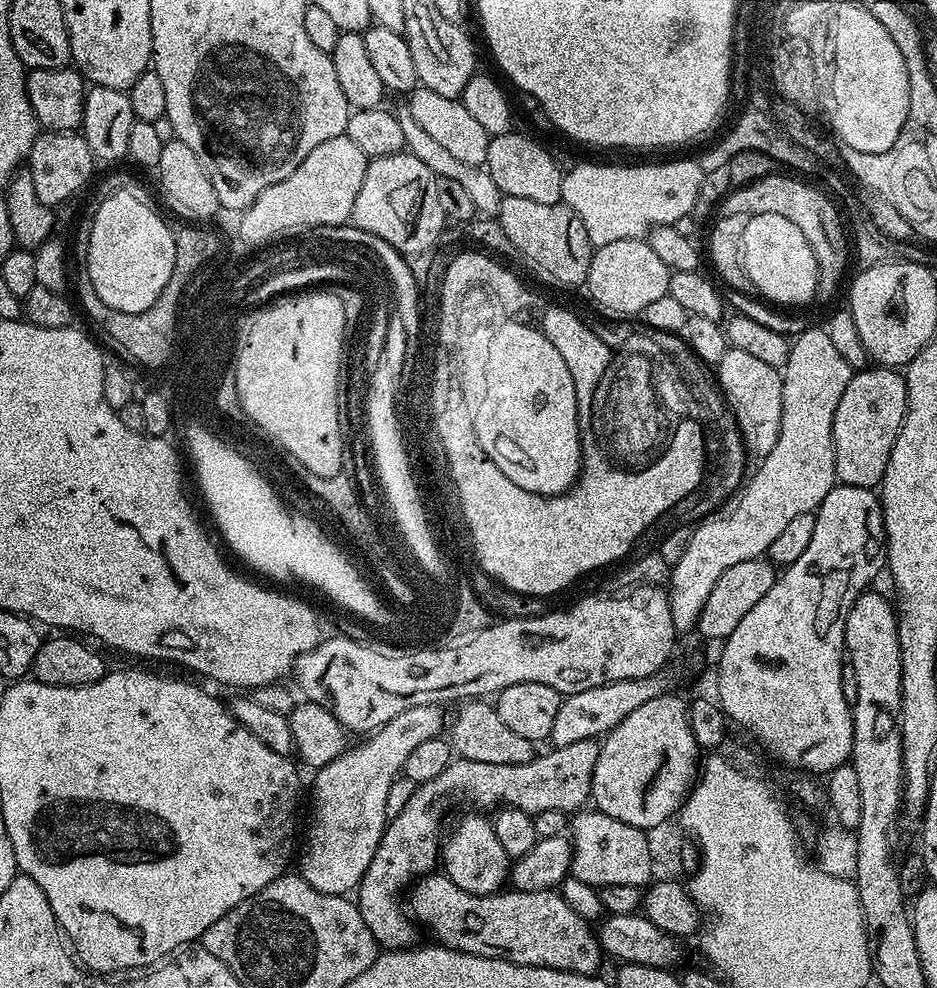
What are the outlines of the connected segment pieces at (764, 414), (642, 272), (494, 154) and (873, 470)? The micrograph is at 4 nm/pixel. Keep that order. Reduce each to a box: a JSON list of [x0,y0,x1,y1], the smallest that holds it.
[[714,348,784,458],[586,239,671,318],[483,130,564,204],[832,366,908,490]]

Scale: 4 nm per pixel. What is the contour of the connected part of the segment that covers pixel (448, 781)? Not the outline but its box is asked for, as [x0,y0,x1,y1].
[354,739,600,950]

